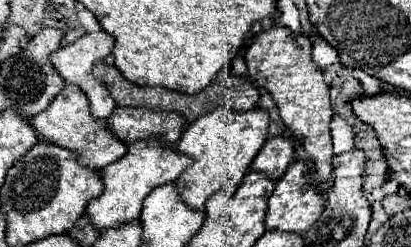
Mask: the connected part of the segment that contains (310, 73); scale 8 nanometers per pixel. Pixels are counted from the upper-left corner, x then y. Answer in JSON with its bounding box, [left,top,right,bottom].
[246,25,332,181]

